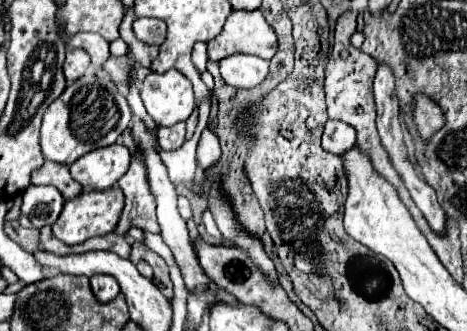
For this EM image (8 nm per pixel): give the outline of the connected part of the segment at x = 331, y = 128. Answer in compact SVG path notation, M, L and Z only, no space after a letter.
M327 120L325 122L323 136L321 136L321 146L327 152L339 156L339 152L345 152L355 142L357 142L357 134L349 124L343 124L339 120Z

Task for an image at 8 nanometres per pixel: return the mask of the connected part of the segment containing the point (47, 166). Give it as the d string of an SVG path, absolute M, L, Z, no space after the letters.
M45 160L45 164L31 174L31 184L53 184L63 198L75 198L81 192L81 186L71 178L69 168L63 164L55 164Z

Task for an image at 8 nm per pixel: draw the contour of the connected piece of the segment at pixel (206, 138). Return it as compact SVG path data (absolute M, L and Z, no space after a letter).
M203 130L199 146L197 146L197 162L199 166L205 170L209 168L209 164L217 164L221 156L221 148L219 148L219 140L211 130Z

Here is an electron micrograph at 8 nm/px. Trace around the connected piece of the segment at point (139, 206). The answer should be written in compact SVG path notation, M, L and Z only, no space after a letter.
M135 140L135 154L131 158L131 168L119 178L119 188L125 194L125 208L121 212L121 220L117 224L117 234L127 236L131 226L147 228L147 232L159 234L159 224L155 216L155 196L149 190L147 170L141 160L141 148Z

